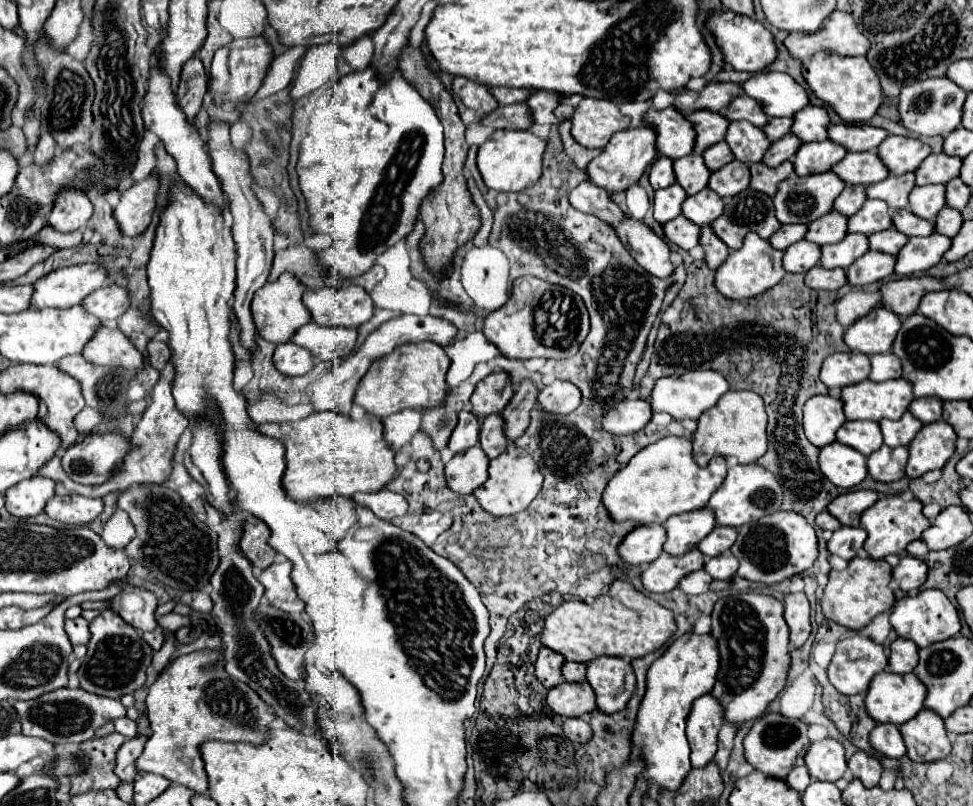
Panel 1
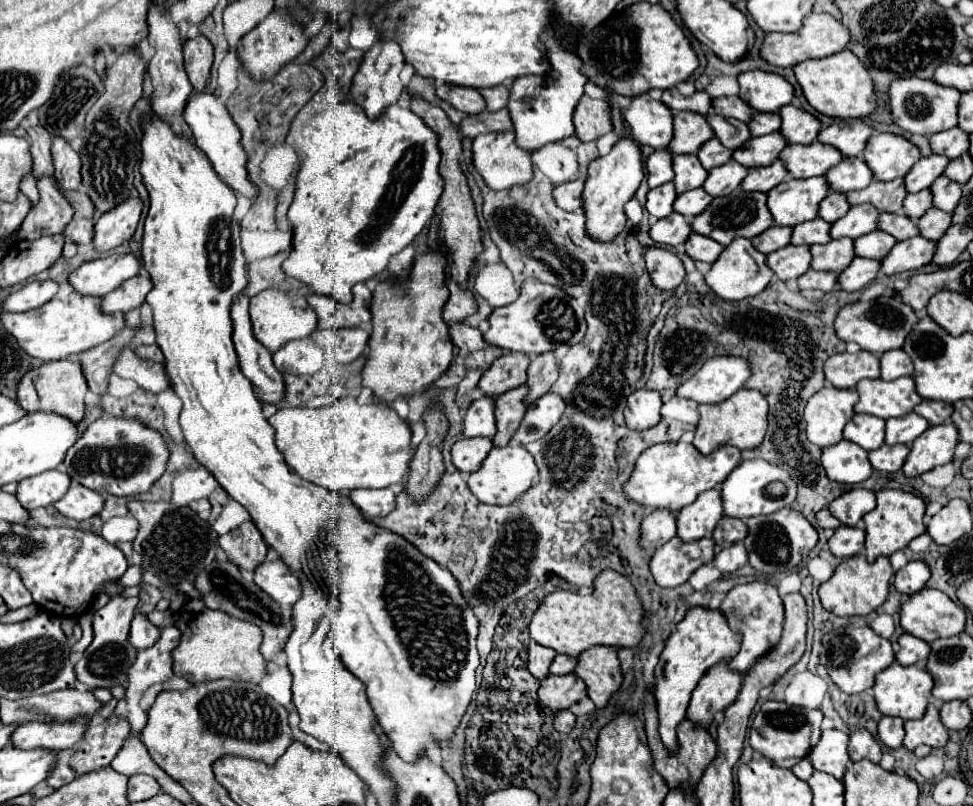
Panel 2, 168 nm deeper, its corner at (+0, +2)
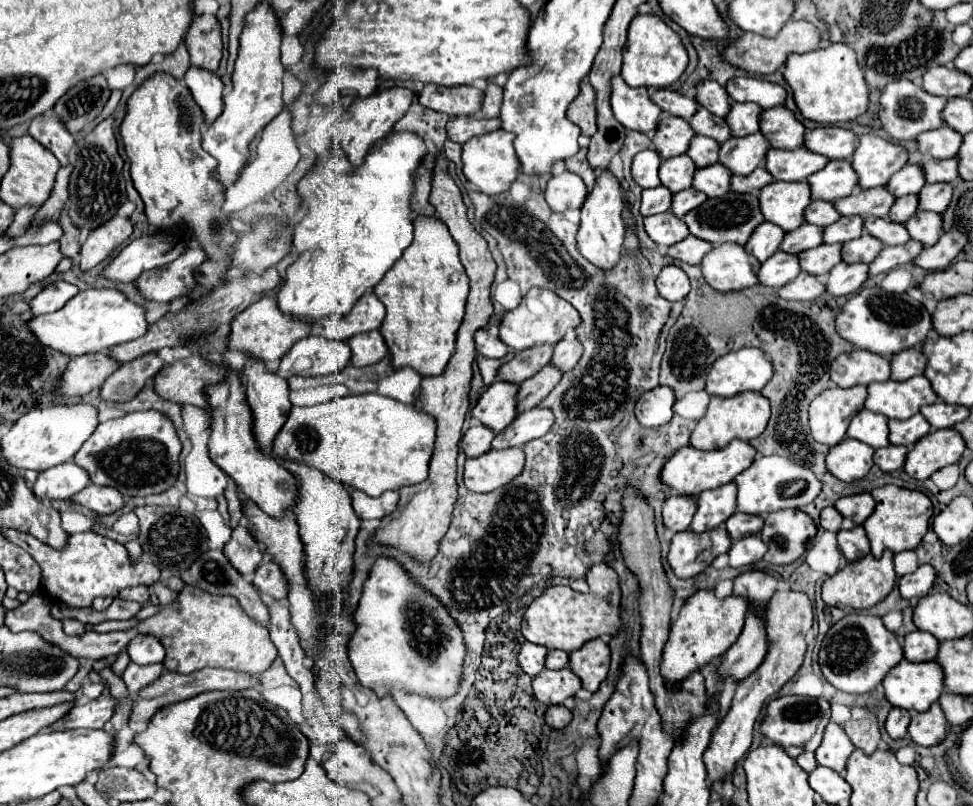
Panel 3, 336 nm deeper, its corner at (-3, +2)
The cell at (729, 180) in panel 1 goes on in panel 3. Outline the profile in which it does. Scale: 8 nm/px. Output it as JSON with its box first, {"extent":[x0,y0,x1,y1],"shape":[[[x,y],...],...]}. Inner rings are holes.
{"extent":[694,163,732,197],"shape":[[[720,163],[712,165],[712,167],[704,167],[698,169],[694,175],[694,189],[706,193],[708,197],[716,197],[716,195],[726,195],[730,191],[730,179],[732,179],[732,171],[728,167],[720,167]]]}

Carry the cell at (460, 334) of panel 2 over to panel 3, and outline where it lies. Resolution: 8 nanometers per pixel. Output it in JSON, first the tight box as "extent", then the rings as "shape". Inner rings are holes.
{"extent":[474,329,508,359],"shape":[[[484,329],[476,331],[474,335],[474,341],[476,341],[476,351],[484,357],[494,357],[494,359],[500,359],[508,353],[508,347],[498,339],[498,337],[492,337],[490,333],[486,333]]]}

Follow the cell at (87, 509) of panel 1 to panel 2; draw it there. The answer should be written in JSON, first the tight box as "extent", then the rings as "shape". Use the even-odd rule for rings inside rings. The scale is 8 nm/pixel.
{"extent":[57,485,105,519],"shape":[[[73,485],[57,503],[57,511],[65,517],[71,517],[71,519],[89,519],[93,515],[97,515],[105,505],[105,499],[101,493],[95,493],[87,487],[81,487],[81,485]]]}

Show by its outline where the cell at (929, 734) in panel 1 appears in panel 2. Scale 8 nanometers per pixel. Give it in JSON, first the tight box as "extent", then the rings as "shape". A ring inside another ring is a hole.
{"extent":[903,703,949,751],"shape":[[[931,703],[927,707],[927,713],[921,719],[905,721],[905,739],[903,745],[913,751],[917,745],[929,745],[929,747],[945,747],[949,735],[939,719],[939,709]]]}

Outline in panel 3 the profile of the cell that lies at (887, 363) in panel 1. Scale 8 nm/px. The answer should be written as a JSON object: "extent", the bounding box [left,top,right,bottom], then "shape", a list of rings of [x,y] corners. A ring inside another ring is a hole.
{"extent":[890,347,924,381],"shape":[[[912,347],[912,349],[904,349],[900,353],[896,353],[890,359],[890,367],[892,367],[892,375],[890,379],[894,381],[906,381],[910,377],[922,375],[924,373],[924,353],[920,347]]]}

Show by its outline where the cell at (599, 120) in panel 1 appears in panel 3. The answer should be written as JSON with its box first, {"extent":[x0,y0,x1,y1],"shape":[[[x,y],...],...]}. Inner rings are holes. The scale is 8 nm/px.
{"extent":[568,81,598,137],"shape":[[[584,81],[580,85],[580,95],[570,103],[568,107],[568,119],[576,123],[582,129],[582,135],[590,137],[598,131],[596,125],[596,91],[592,91],[592,85]]]}

